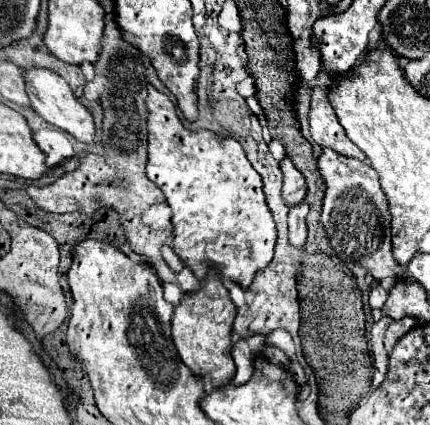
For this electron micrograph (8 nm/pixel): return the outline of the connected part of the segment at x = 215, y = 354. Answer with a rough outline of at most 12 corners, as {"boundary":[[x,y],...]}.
{"boundary":[[217,273],[173,311],[195,377],[231,383],[235,305]]}

